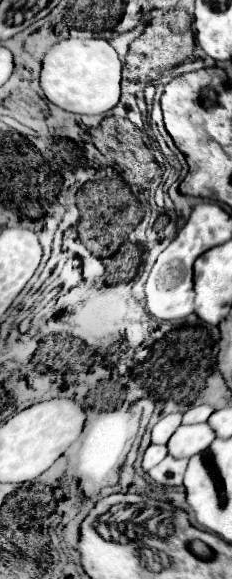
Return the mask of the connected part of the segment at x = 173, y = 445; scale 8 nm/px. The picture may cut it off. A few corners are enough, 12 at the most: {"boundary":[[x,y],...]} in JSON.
{"boundary":[[207,420],[181,425],[167,442],[173,458],[207,450],[215,432]]}

